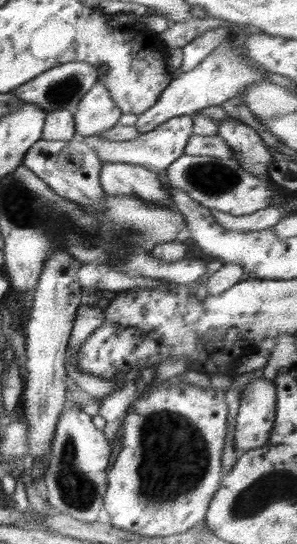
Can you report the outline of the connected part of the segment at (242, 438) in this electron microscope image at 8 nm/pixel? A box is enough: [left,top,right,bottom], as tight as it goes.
[235,377,276,452]

